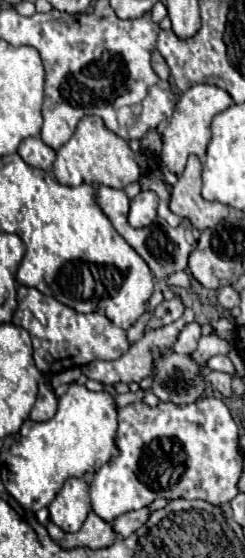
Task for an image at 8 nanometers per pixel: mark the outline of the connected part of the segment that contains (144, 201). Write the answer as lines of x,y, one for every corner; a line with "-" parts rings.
142,190
132,202
130,202
130,214
128,222
134,228
144,228
156,220
156,208
158,208
158,196
152,190

